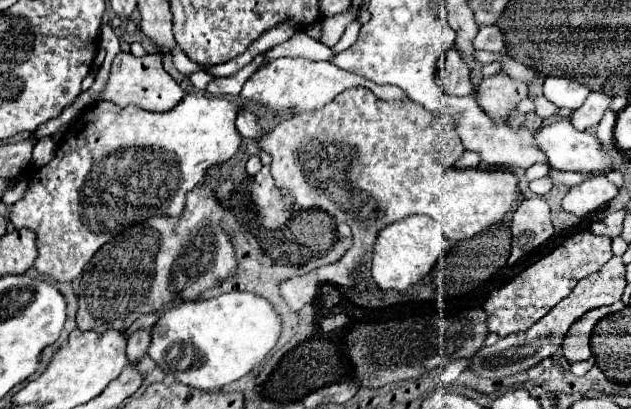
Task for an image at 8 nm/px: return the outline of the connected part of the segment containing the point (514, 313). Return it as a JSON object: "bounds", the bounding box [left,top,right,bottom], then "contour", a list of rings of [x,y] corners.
{"bounds":[484,229,612,337],"contour":[[[590,229],[574,233],[552,253],[532,263],[522,273],[518,273],[512,281],[494,289],[488,295],[484,303],[484,311],[488,315],[486,319],[488,329],[500,337],[506,337],[518,331],[526,331],[534,321],[544,317],[560,299],[570,295],[570,291],[576,287],[580,279],[596,273],[610,259],[612,259],[610,239],[598,237]]]}

